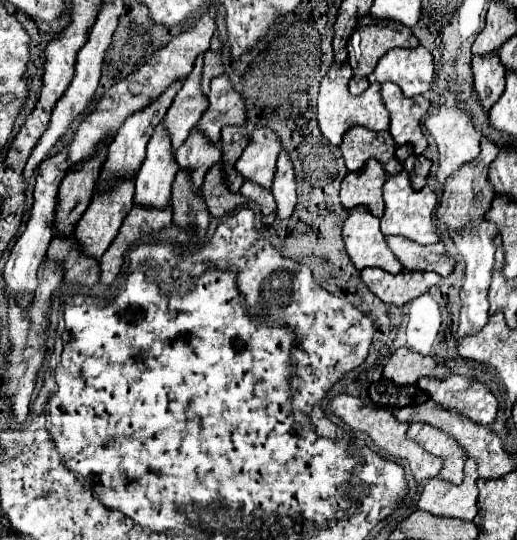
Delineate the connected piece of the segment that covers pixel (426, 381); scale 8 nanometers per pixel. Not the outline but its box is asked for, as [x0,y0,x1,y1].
[417,375,499,425]

